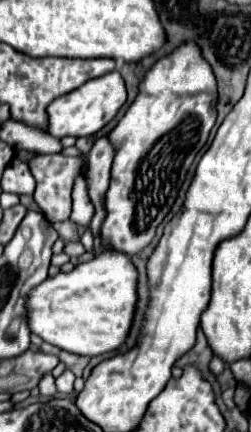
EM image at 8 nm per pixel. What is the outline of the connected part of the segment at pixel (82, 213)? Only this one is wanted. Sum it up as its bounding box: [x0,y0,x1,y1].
[70,176,93,227]

